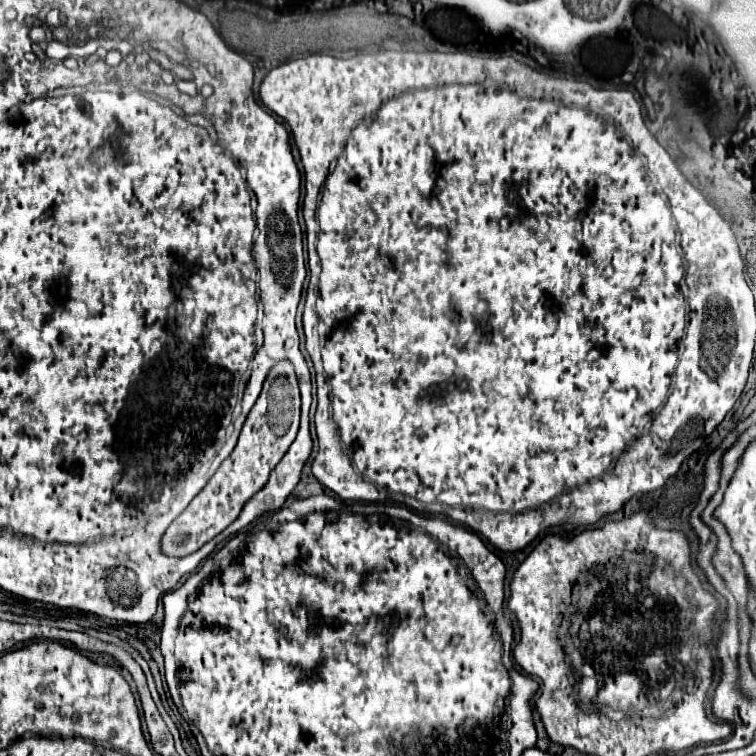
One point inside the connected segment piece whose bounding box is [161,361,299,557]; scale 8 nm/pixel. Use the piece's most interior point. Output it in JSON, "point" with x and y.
{"point":[263,442]}

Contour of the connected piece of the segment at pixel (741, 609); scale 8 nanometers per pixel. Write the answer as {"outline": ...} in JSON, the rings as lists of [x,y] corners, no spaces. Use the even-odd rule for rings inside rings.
{"outline":[[[719,487],[715,491],[715,495],[709,499],[707,507],[701,513],[701,521],[715,533],[717,537],[717,549],[713,551],[713,567],[717,571],[717,575],[723,579],[725,587],[731,591],[731,595],[737,599],[737,617],[741,621],[741,625],[745,623],[745,627],[749,629],[747,617],[745,617],[745,601],[747,601],[747,579],[745,573],[741,569],[741,557],[737,557],[737,553],[733,553],[731,541],[729,541],[729,533],[725,533],[725,527],[713,519],[713,509],[721,503],[725,489]]]}

